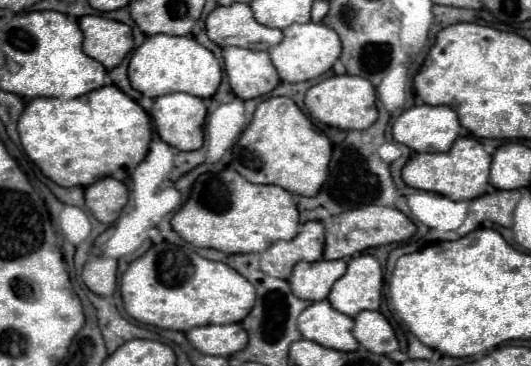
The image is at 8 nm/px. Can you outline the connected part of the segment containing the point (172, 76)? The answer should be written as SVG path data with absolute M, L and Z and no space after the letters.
M150 35L132 53L128 65L128 77L136 91L144 97L162 97L168 93L184 91L200 99L210 99L222 79L222 69L216 57L198 45L192 37L172 37L172 35Z

